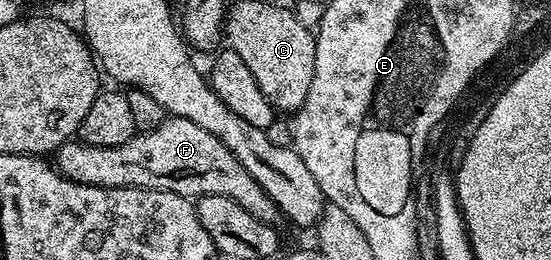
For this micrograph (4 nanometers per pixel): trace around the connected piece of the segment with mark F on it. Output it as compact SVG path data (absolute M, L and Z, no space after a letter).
M168 116L154 130L137 132L118 146L90 146L73 138L56 149L54 167L60 175L90 186L153 188L189 198L225 196L238 202L242 210L250 210L250 214L262 222L275 225L278 220L276 204L270 194L250 178L246 166L242 166L214 134L186 118Z

